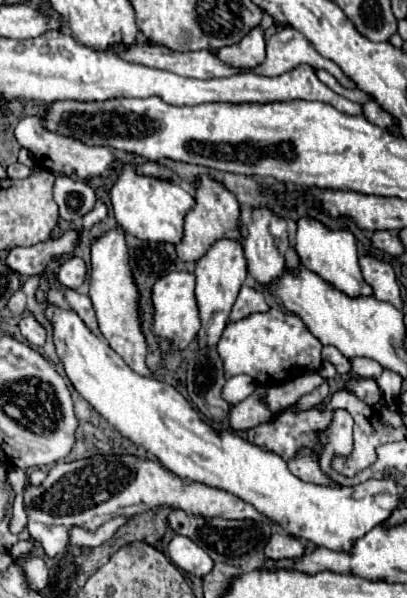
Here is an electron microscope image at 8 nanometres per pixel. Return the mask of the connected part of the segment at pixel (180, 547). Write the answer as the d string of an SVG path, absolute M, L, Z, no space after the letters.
M175 536L171 540L169 556L175 566L201 578L213 570L211 556L205 550L201 550L195 542L191 542L187 536Z

